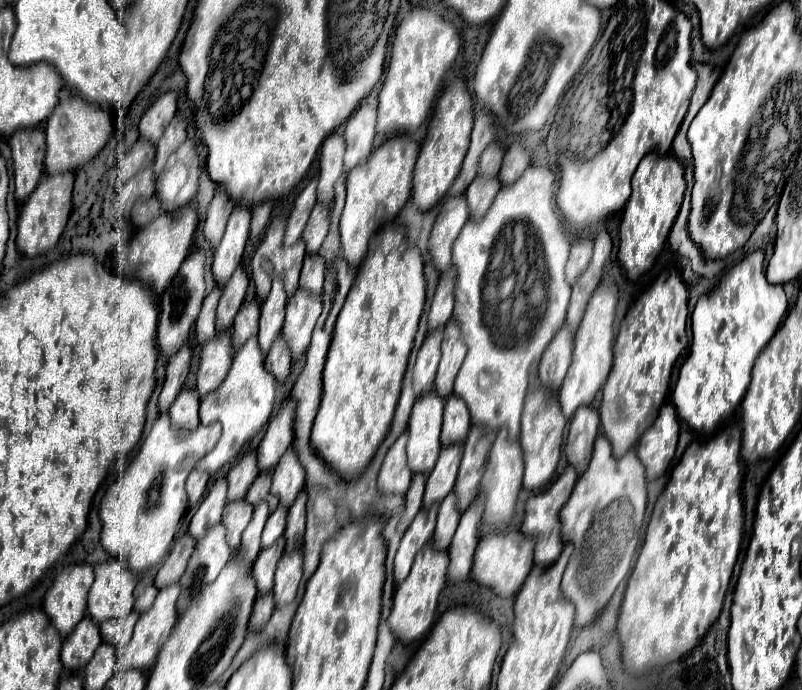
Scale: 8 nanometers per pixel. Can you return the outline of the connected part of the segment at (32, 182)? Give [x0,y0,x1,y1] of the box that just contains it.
[9,128,45,202]

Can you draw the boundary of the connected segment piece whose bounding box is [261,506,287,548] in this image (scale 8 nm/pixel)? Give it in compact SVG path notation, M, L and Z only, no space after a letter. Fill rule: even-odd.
M279 506L267 520L265 524L265 530L263 530L263 540L261 540L261 546L263 548L269 548L279 536L283 536L285 532L285 518L287 518L287 508Z

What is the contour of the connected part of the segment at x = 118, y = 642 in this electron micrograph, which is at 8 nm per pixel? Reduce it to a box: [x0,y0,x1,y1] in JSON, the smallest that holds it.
[99,612,137,654]

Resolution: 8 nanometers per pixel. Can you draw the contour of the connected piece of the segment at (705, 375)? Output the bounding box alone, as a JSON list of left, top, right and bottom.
[673,250,785,432]

